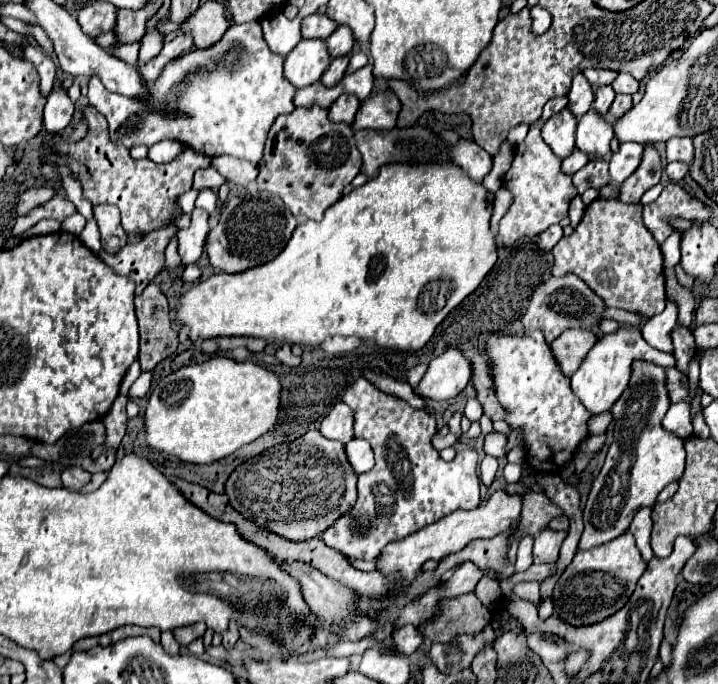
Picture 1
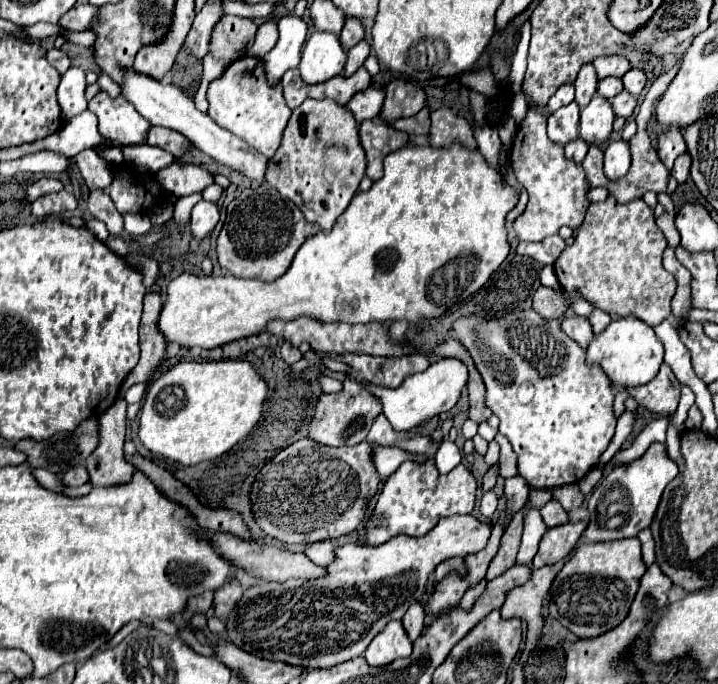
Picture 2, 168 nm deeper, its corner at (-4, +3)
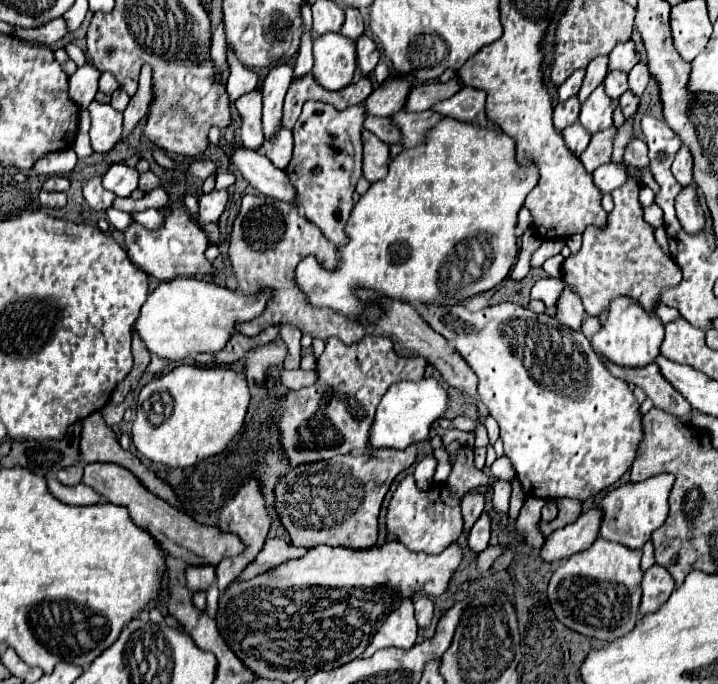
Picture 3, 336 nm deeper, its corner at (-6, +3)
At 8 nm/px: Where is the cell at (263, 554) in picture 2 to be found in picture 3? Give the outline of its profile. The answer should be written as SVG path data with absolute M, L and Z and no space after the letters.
M90 463L84 467L82 483L98 491L107 502L128 508L130 519L144 531L148 531L156 543L172 557L180 557L190 565L218 565L226 557L242 553L242 541L232 533L218 533L216 527L206 527L190 519L180 509L168 505L154 493L150 493L128 469L114 463Z

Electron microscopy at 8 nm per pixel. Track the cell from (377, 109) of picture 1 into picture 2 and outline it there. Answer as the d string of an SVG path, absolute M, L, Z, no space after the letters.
M394 79L384 89L384 105L378 115L382 121L396 121L400 117L412 117L426 105L424 91L414 87L412 83L406 83L404 79Z

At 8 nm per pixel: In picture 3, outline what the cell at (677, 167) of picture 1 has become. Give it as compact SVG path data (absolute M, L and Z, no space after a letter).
M682 145L676 153L676 159L672 163L672 173L682 187L692 183L692 155L690 149L686 149L686 145Z

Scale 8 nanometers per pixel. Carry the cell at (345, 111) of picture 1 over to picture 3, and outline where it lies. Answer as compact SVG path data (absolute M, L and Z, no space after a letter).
M388 79L384 81L372 95L366 99L366 111L368 115L378 117L390 117L398 113L406 103L406 93L410 93L412 83L408 79Z

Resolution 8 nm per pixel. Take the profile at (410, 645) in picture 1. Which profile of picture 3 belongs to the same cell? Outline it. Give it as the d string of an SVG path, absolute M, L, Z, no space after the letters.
M422 595L422 597L416 597L414 599L414 607L416 607L418 627L428 627L430 625L430 619L432 619L432 613L434 613L432 601L426 595Z

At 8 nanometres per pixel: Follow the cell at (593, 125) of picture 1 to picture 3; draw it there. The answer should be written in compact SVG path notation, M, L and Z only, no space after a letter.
M604 85L596 87L592 95L582 103L580 123L590 131L604 131L612 127L612 99L604 93Z

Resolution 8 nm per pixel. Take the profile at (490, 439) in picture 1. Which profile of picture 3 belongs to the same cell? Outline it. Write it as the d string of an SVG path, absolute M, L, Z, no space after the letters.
M498 457L498 459L494 461L494 465L492 465L492 475L494 475L496 479L508 481L508 483L516 477L516 473L514 473L514 469L512 469L512 465L510 465L510 461L508 461L506 457Z

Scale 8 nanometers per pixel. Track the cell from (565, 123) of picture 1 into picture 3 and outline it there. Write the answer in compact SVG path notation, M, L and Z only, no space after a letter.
M570 97L564 103L558 103L554 107L554 127L558 131L562 131L564 127L576 123L578 121L578 113L580 113L580 101L578 101L578 97Z

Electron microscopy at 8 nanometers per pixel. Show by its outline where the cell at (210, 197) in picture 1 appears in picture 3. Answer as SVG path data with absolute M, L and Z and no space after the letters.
M220 169L216 175L216 189L228 189L236 181L236 175L232 171Z

